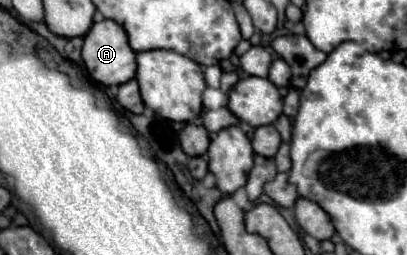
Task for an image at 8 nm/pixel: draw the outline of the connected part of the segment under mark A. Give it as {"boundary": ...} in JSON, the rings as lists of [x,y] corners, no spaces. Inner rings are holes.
{"boundary":[[[102,19],[88,29],[82,45],[82,61],[90,77],[102,85],[122,85],[136,75],[136,53],[128,45],[126,31],[112,19]]]}

